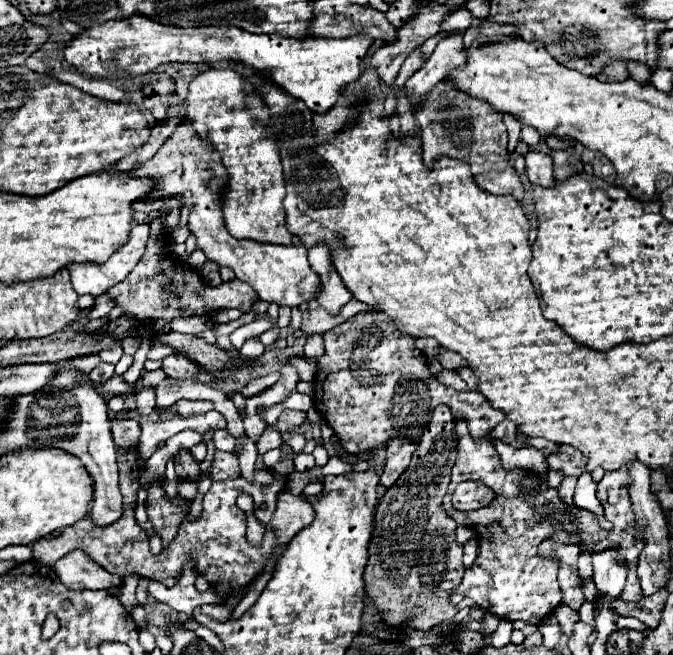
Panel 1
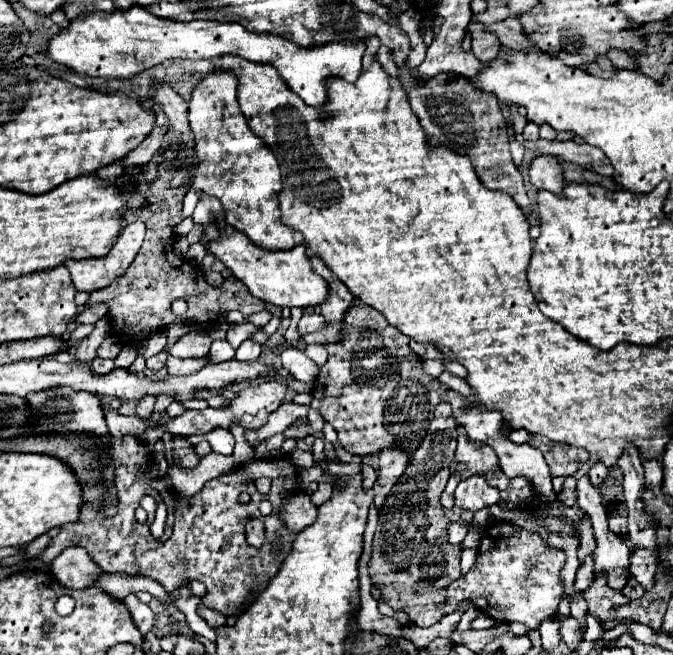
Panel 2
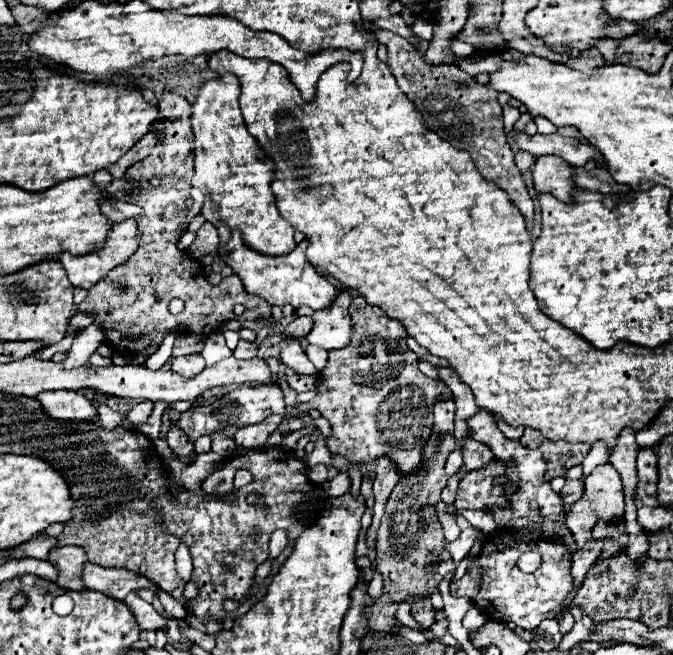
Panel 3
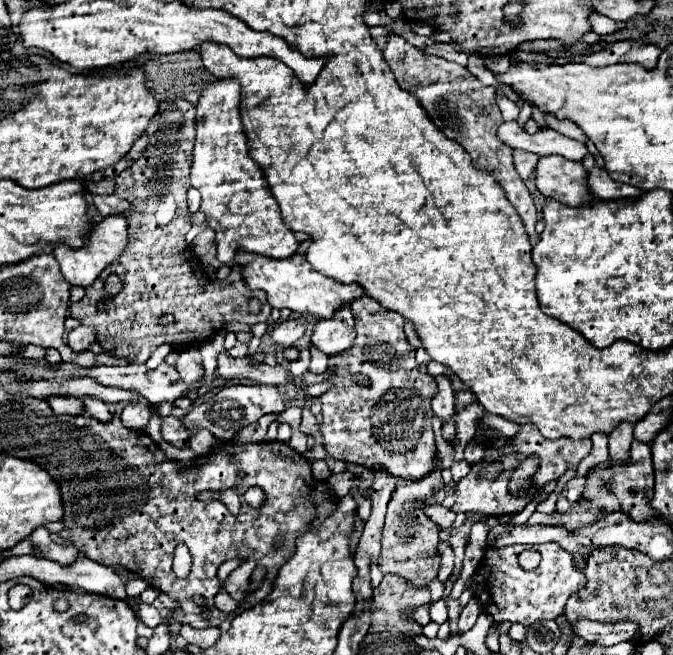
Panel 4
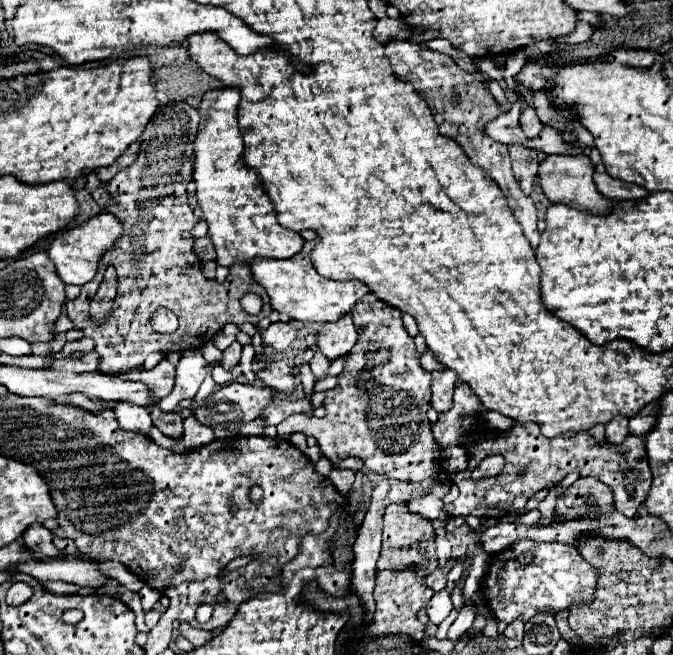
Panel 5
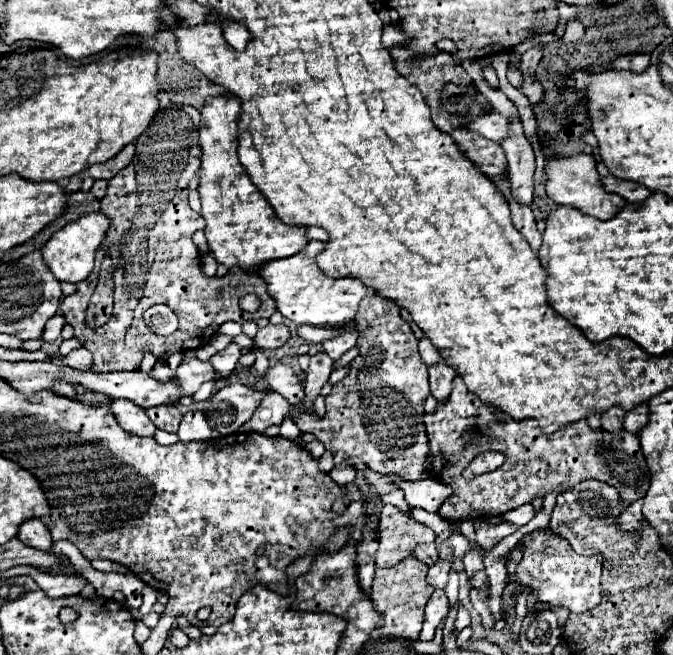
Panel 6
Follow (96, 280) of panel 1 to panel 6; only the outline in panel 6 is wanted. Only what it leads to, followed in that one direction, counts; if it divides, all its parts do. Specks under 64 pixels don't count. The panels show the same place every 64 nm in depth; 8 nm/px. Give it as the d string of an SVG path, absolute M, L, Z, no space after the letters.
M86 214L82 216L80 220L76 222L70 222L66 224L60 232L56 232L48 242L46 246L42 248L42 256L44 256L44 262L50 266L52 274L60 280L60 282L72 282L72 284L78 284L82 280L86 280L94 268L94 256L96 256L96 250L98 246L102 244L106 232L110 230L110 218L104 216L104 214Z

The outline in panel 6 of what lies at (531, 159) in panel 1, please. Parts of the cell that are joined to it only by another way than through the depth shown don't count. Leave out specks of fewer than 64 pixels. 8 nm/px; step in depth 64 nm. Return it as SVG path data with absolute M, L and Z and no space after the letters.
M576 154L568 158L550 158L544 166L544 176L546 176L546 194L550 200L556 204L572 206L578 208L582 214L592 214L594 218L608 220L612 218L624 204L620 196L612 196L600 188L600 176L596 170L596 162L588 154Z

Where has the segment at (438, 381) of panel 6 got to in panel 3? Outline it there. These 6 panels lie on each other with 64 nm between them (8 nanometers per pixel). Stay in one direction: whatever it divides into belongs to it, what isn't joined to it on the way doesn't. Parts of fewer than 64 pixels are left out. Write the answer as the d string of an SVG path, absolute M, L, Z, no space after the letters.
M454 400L434 404L432 434L422 450L422 464L410 474L402 476L392 490L380 528L376 532L376 572L384 576L384 590L392 602L404 602L412 596L430 598L446 574L454 574L452 554L446 550L446 540L436 514L440 492L444 490L448 476L444 472L450 452L456 448L456 440L444 440L442 436L454 432Z

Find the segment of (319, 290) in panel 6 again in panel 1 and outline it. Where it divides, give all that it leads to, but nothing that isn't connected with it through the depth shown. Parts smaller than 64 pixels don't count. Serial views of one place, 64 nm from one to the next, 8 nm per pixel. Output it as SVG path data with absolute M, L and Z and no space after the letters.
M192 126L176 128L176 132L162 146L162 166L154 166L154 174L142 174L142 176L154 176L154 180L156 180L156 188L152 192L150 202L154 202L158 198L184 196L186 198L184 206L192 204L192 210L188 216L188 228L196 236L196 246L206 254L206 258L210 262L232 268L236 272L238 280L252 284L252 288L256 288L260 300L276 302L280 306L290 306L290 308L302 306L302 304L314 300L316 288L320 288L320 278L310 268L304 246L276 246L276 244L260 244L260 242L252 242L252 240L246 242L246 240L236 240L228 234L228 230L224 226L224 218L222 218L222 198L224 198L226 184L228 184L228 172L222 166L216 150L212 150L210 146L202 146L202 138L198 136L198 132Z

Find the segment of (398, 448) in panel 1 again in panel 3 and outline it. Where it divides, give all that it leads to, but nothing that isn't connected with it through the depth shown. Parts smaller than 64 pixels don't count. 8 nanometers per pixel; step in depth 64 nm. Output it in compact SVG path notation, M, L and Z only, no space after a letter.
M380 458L380 460L376 460L374 518L372 518L372 526L368 528L368 536L366 536L368 548L374 548L374 536L376 536L376 528L380 526L380 518L382 518L382 514L384 514L384 504L386 504L392 488L398 484L398 480L400 480L400 472L398 472L394 460L390 460L390 458Z

